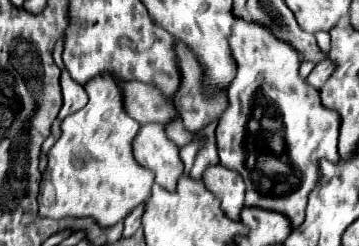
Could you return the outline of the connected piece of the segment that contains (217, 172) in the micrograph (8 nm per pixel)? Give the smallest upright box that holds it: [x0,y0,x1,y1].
[203,165,245,221]

